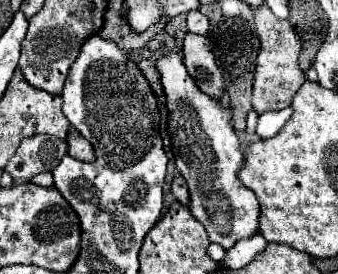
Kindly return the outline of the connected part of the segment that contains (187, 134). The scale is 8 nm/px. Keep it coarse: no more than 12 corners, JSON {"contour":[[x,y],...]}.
{"contour":[[178,53],[156,67],[188,209],[228,251],[256,235],[230,105]]}

